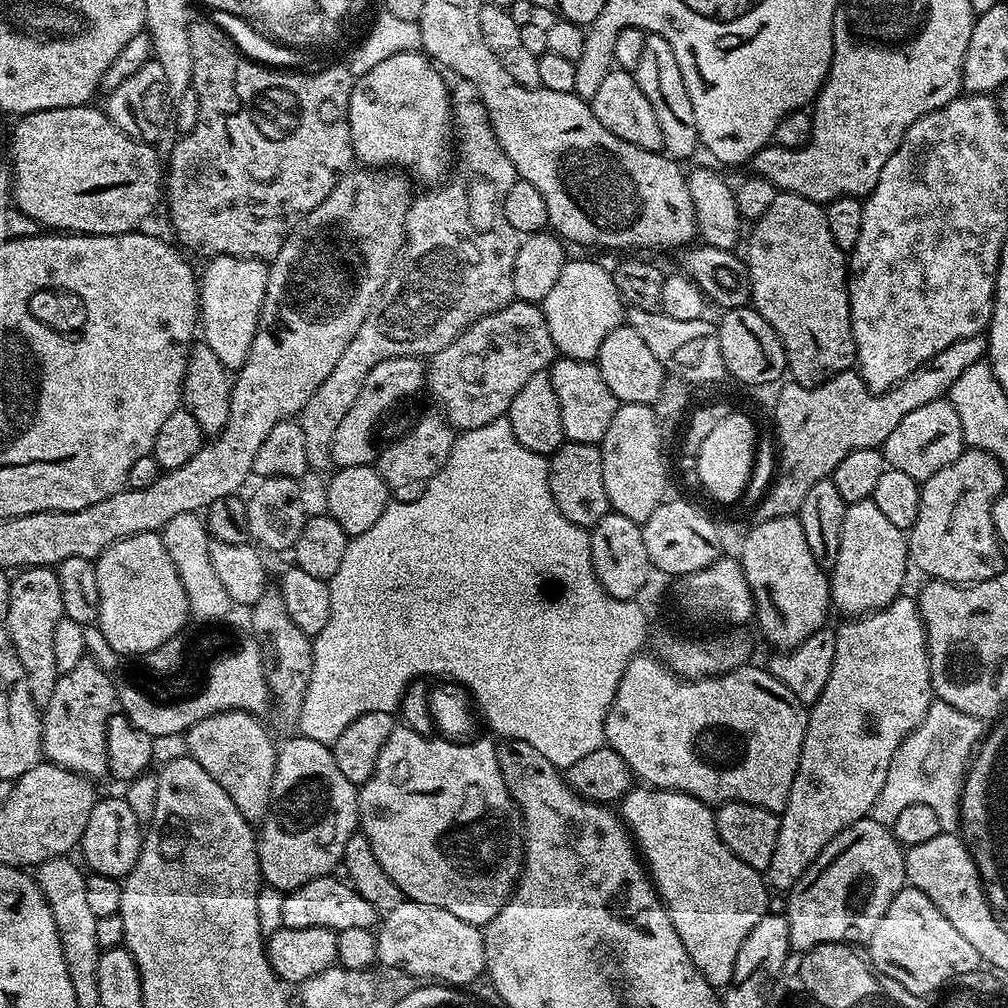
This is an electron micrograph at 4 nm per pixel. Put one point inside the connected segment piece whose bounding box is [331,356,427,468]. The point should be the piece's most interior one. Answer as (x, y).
(391, 380)

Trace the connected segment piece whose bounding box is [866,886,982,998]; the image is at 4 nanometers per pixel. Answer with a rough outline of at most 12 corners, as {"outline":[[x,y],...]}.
{"outline":[[906,886],[867,959],[915,996],[968,976],[978,950]]}

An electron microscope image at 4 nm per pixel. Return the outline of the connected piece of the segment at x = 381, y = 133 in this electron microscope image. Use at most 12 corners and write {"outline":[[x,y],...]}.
{"outline":[[423,51],[353,83],[355,159],[435,186],[450,168],[450,88]]}

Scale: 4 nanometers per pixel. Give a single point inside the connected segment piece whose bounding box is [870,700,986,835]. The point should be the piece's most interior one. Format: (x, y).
(929, 768)

